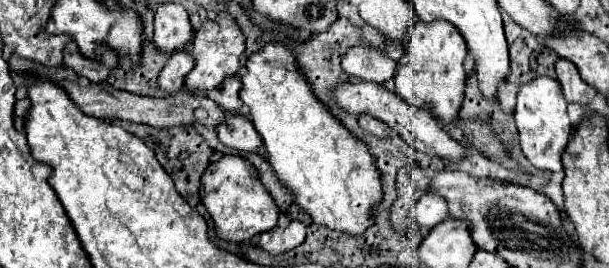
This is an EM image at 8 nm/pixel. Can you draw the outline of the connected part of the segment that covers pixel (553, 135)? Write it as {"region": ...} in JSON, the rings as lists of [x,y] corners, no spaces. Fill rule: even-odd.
{"region":[[[548,76],[534,78],[532,82],[520,86],[518,102],[516,102],[516,126],[520,134],[520,146],[524,156],[530,160],[530,164],[544,172],[560,172],[562,162],[560,156],[568,144],[572,124],[566,114],[566,98],[562,94],[560,82],[552,80]]]}

